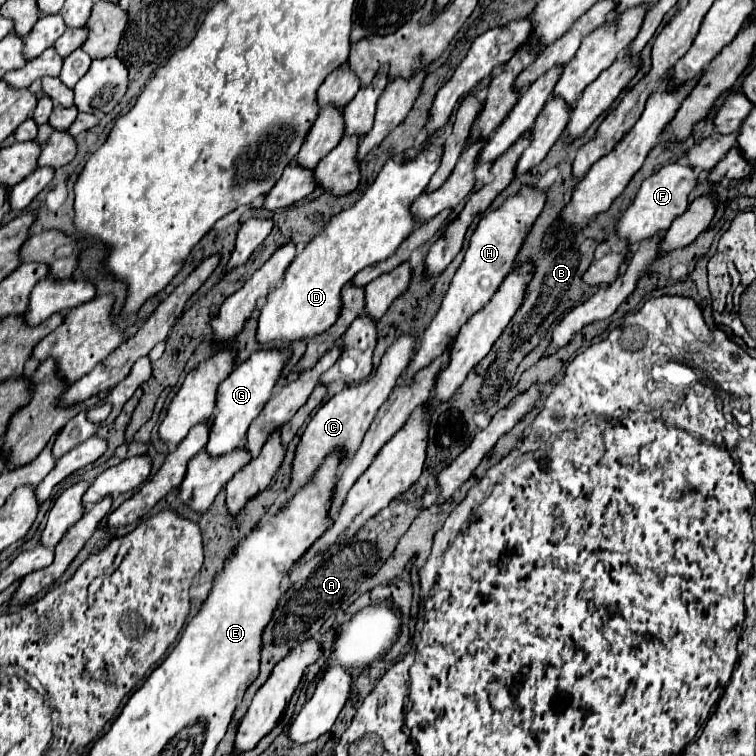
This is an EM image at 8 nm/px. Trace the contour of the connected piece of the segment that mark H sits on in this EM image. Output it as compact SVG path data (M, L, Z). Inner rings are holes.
M523 186L519 194L507 198L503 202L503 206L495 212L489 212L477 226L477 230L471 236L469 248L465 252L465 258L459 266L459 270L455 272L451 286L441 302L439 312L435 314L435 318L431 320L429 328L423 332L423 336L419 338L417 350L403 374L403 382L413 382L415 374L423 368L427 368L435 358L439 358L449 344L455 340L455 336L459 334L461 326L479 310L483 310L483 306L487 306L487 302L491 300L491 296L497 292L497 288L501 286L503 278L511 272L513 260L523 244L523 238L527 234L527 230L531 228L531 224L535 222L535 218L539 216L539 212L543 210L545 204L545 194L543 192L535 192L535 188L531 186Z

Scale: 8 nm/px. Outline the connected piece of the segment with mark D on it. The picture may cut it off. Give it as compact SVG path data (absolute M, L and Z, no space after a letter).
M431 144L415 160L389 160L373 186L359 198L359 202L331 218L327 228L317 234L289 264L283 276L283 284L269 294L265 306L261 308L257 342L267 344L283 340L291 344L323 334L323 330L327 330L339 316L341 288L363 268L393 256L399 244L415 228L409 206L425 190L431 176L439 168L439 162L441 148Z

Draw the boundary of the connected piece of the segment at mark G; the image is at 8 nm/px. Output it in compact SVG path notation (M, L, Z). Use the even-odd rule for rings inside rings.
M259 350L253 352L245 362L241 362L221 384L217 390L217 402L215 402L215 416L209 426L209 442L205 446L205 452L211 458L231 454L233 450L239 450L245 442L245 432L249 424L259 416L265 402L271 398L271 390L279 380L279 374L287 362L289 354L281 350Z

